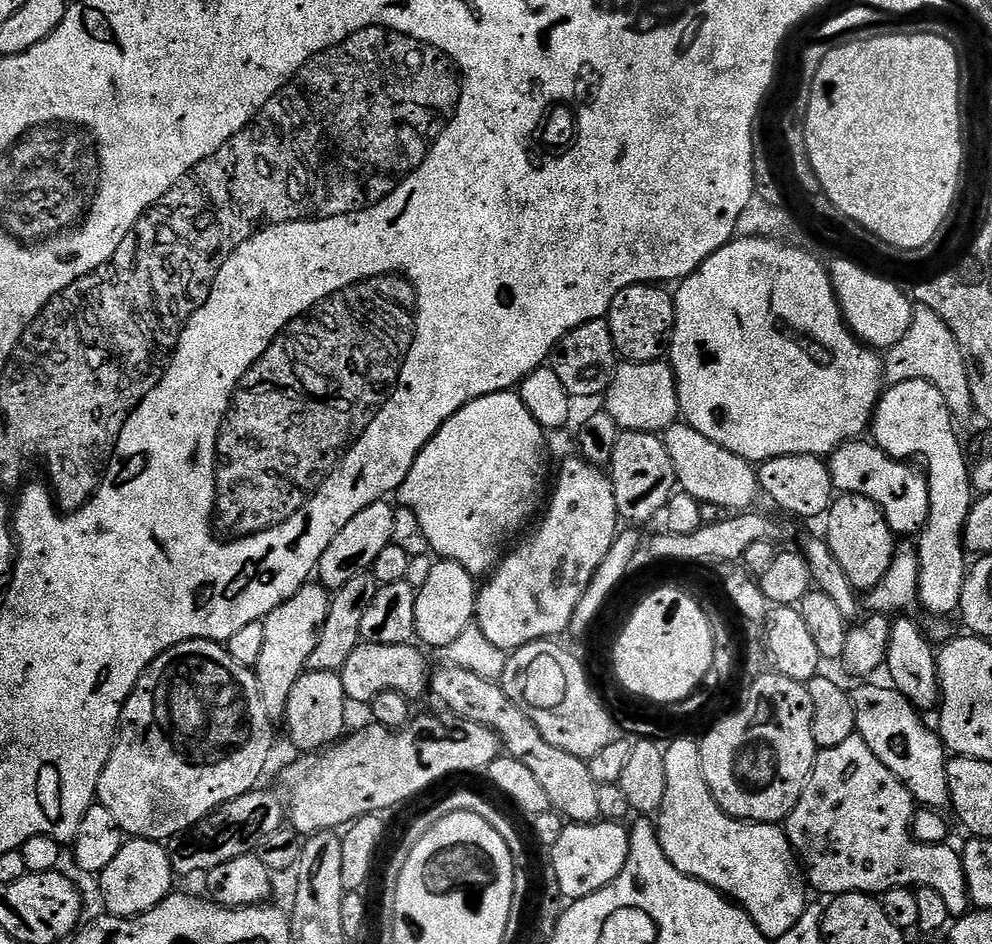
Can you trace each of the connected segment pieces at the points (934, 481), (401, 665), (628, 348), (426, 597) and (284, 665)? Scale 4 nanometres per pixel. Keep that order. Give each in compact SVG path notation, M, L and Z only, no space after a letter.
M888 394L881 395L880 403L876 405L876 412L872 416L870 436L876 445L886 454L893 456L895 460L907 461L908 456L917 456L924 460L923 467L928 477L928 489L930 490L930 514L926 526L918 534L918 551L920 553L920 595L919 603L924 604L926 611L934 616L948 616L959 613L962 602L962 590L964 580L970 571L970 556L964 546L964 527L966 518L970 514L974 503L974 489L970 475L970 463L964 457L964 448L956 437L956 428L952 411L941 407L940 412L896 412L892 400Z
M362 642L346 658L344 667L340 669L344 695L356 704L371 705L372 699L380 692L400 692L405 698L420 696L430 684L430 667L424 661L425 653L419 647L412 648L411 643L382 646Z
M635 284L622 289L614 302L610 302L606 319L614 338L617 357L621 361L645 364L661 359L669 351L676 321L676 301L673 293L666 289L654 284Z
M437 559L430 570L430 579L416 593L414 606L415 639L425 649L442 650L450 646L469 628L476 618L477 577L471 576L465 568L453 560Z
M309 582L262 621L266 642L262 645L262 654L254 671L262 706L266 706L266 714L274 722L284 719L286 706L290 702L290 690L294 690L294 682L298 682L298 678L306 671L308 659L310 654L314 654L314 646L318 646L320 630L324 627L331 605L329 589L319 582Z

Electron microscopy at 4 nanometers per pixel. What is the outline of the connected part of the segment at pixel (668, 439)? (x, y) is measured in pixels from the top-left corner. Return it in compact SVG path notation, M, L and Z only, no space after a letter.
M677 422L665 428L662 439L666 446L666 454L670 454L670 462L674 462L676 483L683 491L688 492L701 504L714 502L723 508L748 510L758 497L758 481L756 468L738 454L718 446L718 442L710 442L706 434L698 434L688 424Z

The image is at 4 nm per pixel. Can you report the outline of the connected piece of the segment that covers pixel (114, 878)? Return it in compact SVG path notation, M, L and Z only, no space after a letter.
M125 839L122 850L118 850L118 855L111 860L110 866L98 874L98 880L100 896L111 915L125 918L140 916L173 895L174 873L169 849L158 840Z

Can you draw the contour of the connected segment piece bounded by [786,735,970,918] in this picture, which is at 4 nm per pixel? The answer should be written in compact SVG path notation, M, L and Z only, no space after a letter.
M861 736L846 738L842 746L819 749L812 777L806 782L802 798L798 798L786 821L788 840L806 873L811 891L825 892L828 898L835 898L847 892L883 894L891 888L929 888L944 899L949 917L967 914L970 901L963 855L957 849L955 852L951 843L923 844L913 838L912 817L917 811L918 805L910 790L906 790L906 786L882 766L874 750L866 746Z

